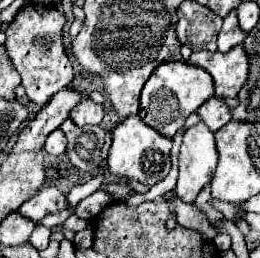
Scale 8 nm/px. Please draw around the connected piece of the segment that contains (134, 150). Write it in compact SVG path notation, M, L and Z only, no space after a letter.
M127 116L121 124L117 124L113 128L111 148L109 148L109 156L107 156L107 168L117 178L129 178L129 180L137 180L141 184L153 186L159 180L163 180L171 168L169 152L171 152L169 138L165 138L157 130L149 128L139 116Z

